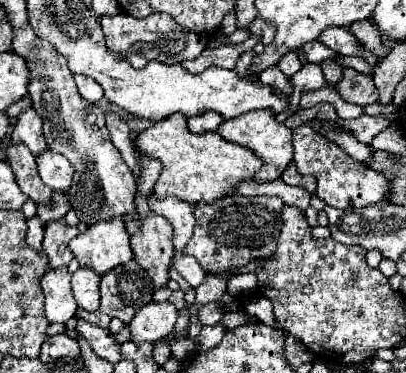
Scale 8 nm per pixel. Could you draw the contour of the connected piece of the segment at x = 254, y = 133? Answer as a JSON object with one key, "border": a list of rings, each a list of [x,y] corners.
{"border":[[[257,109],[257,111],[251,111],[251,113],[241,115],[241,117],[223,121],[221,127],[217,129],[217,133],[219,133],[225,141],[243,145],[243,147],[247,147],[249,151],[253,151],[257,157],[261,157],[263,167],[261,167],[261,171],[253,177],[253,179],[259,181],[259,183],[279,179],[281,173],[285,171],[285,167],[287,167],[287,165],[291,163],[291,159],[293,159],[293,145],[291,145],[291,135],[293,135],[293,133],[291,133],[291,129],[287,129],[283,123],[277,123],[277,121],[275,121],[275,115],[273,115],[269,109]]]}

